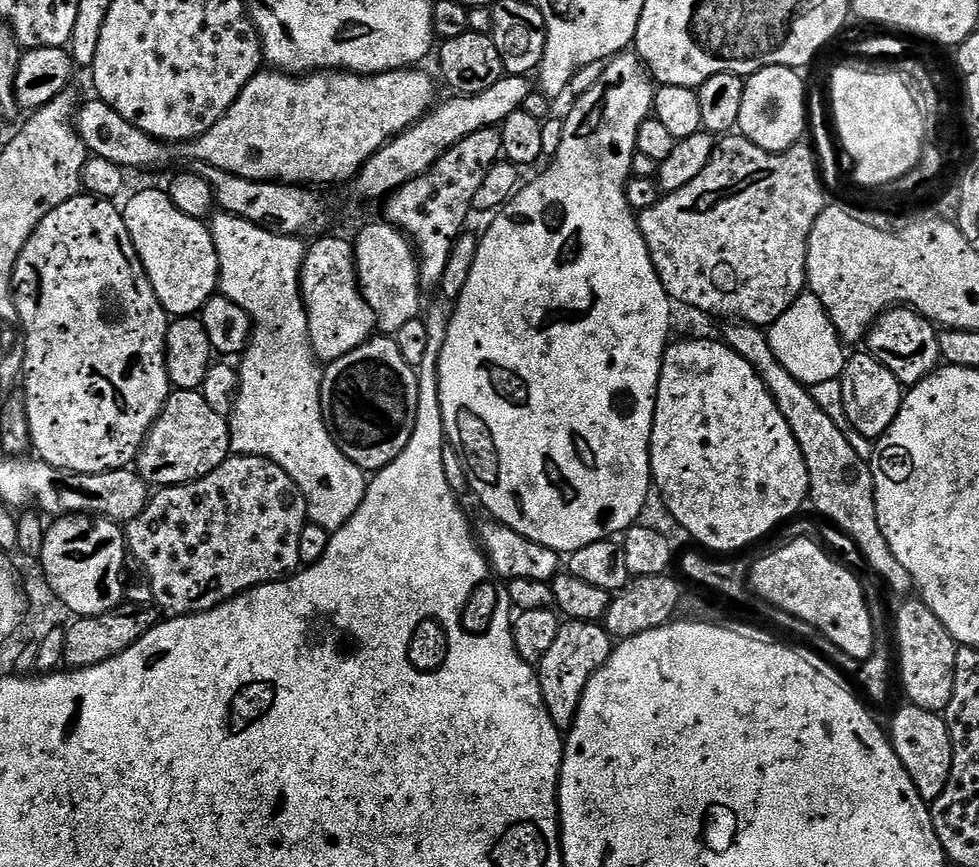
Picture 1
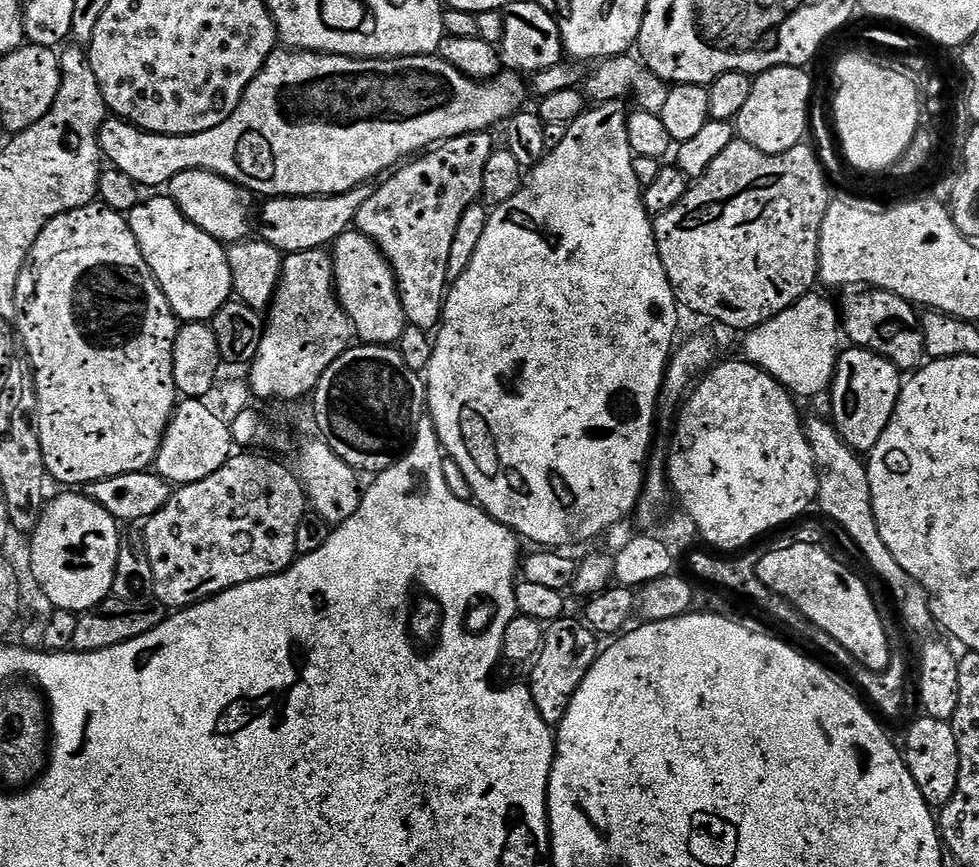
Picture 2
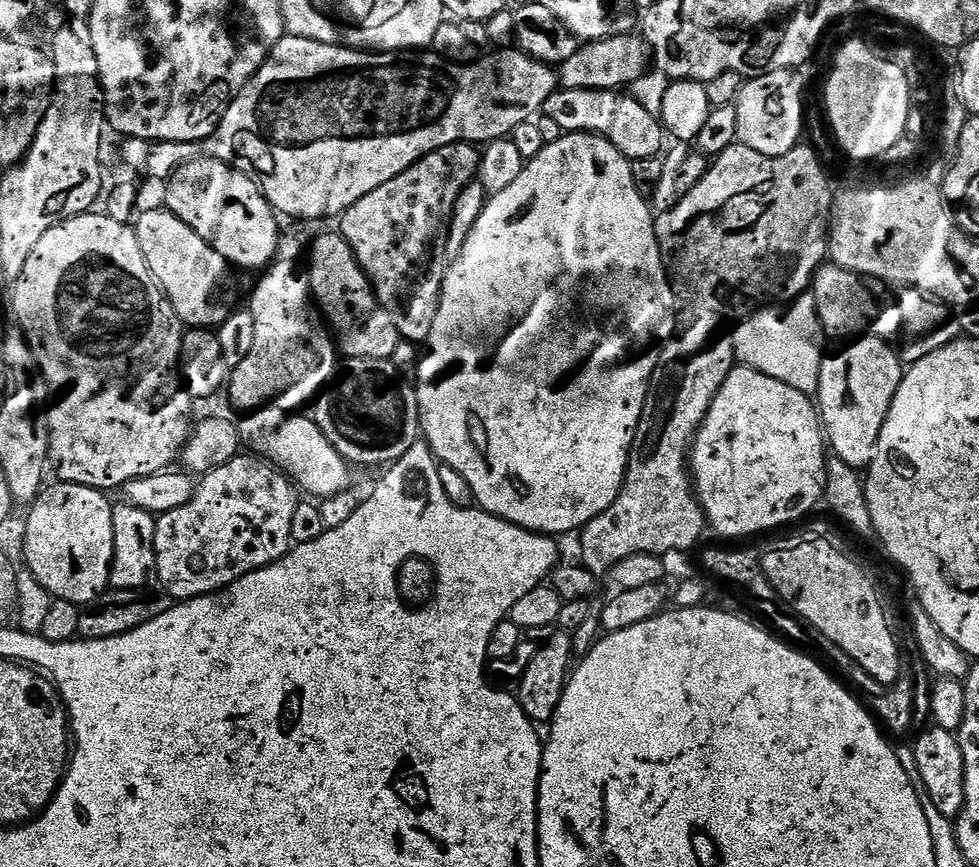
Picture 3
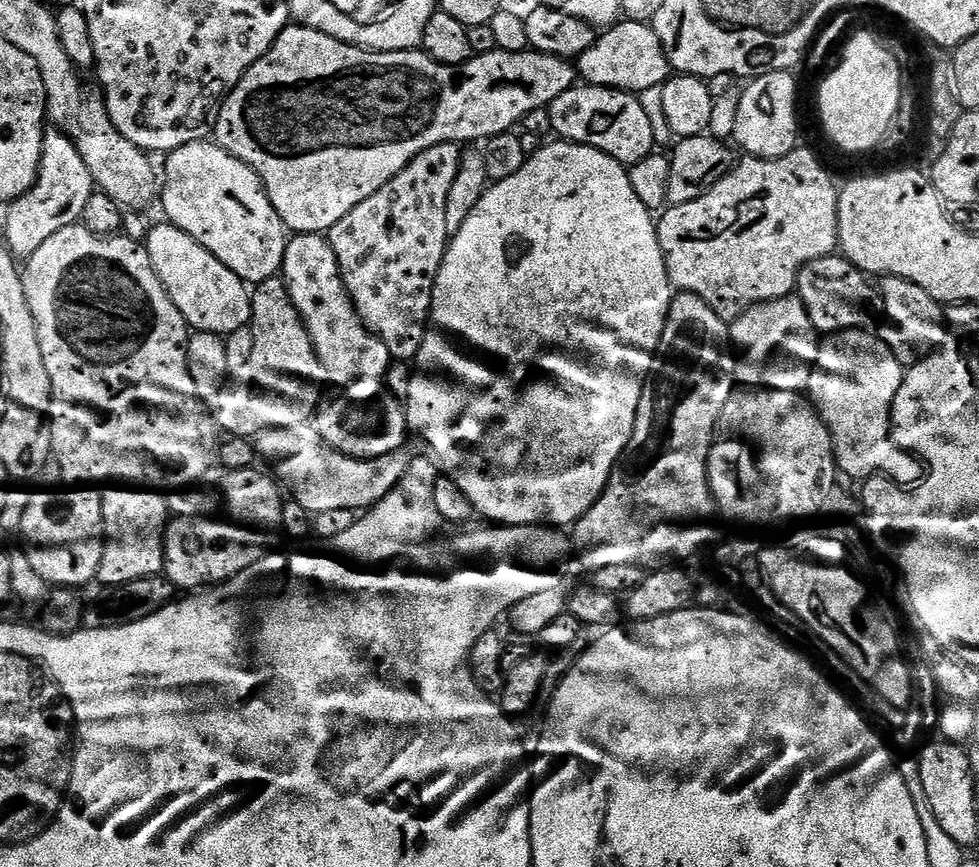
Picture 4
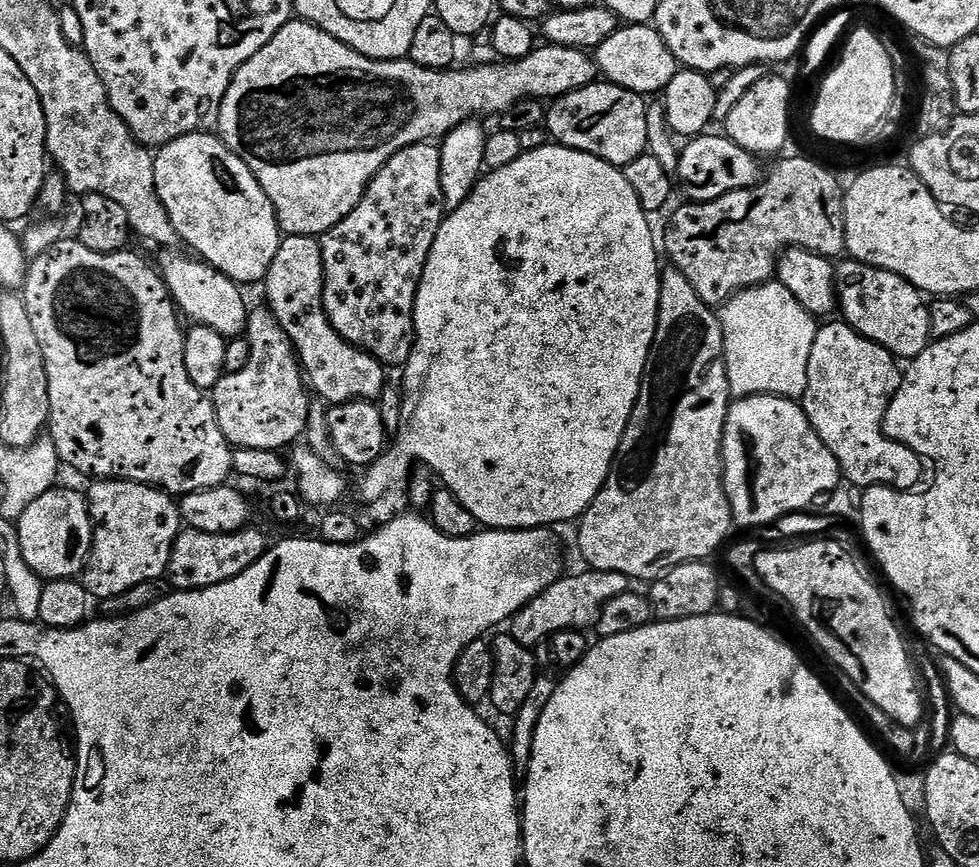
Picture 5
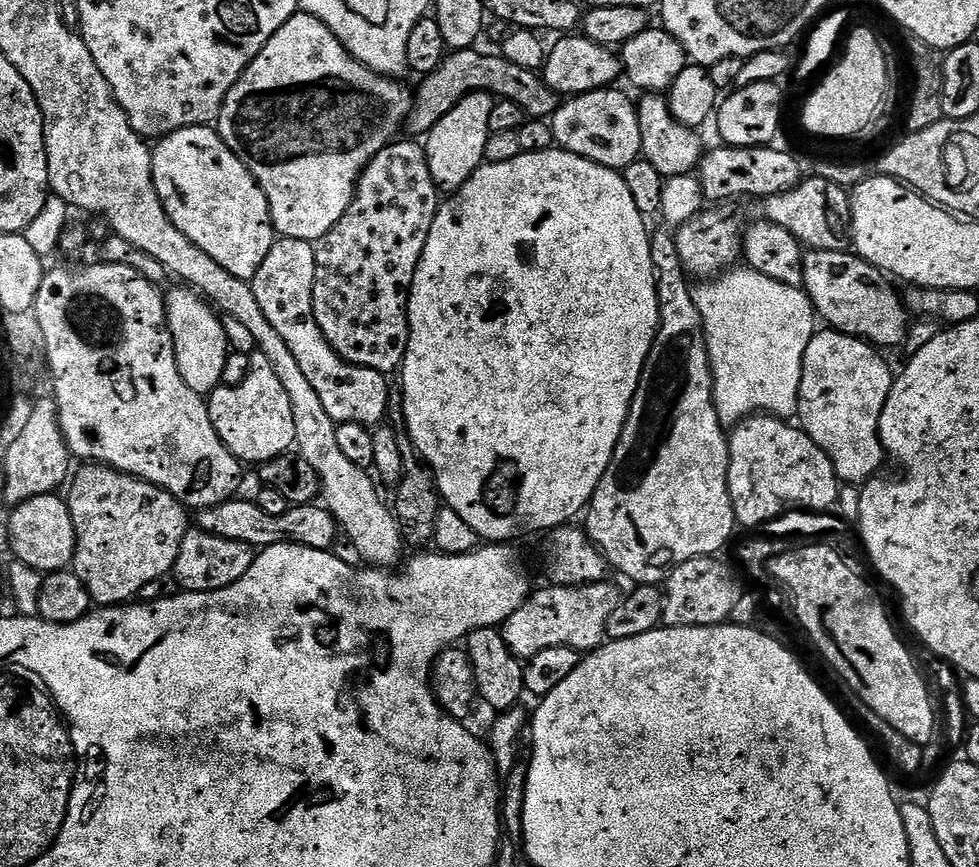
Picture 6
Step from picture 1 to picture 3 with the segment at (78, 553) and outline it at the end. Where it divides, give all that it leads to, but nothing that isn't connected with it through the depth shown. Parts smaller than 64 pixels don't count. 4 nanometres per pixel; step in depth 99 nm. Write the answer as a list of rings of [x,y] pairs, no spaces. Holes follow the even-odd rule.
[[[56,482],[53,488],[45,487],[27,509],[26,568],[55,599],[81,606],[93,604],[109,587],[114,558],[114,504],[104,496],[98,488]]]

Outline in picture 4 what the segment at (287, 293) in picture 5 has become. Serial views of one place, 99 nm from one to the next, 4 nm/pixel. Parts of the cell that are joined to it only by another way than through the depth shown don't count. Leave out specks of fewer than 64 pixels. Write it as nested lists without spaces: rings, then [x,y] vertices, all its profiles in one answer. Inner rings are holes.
[[[315,232],[293,235],[286,246],[282,279],[290,294],[290,302],[294,302],[294,306],[314,342],[314,350],[318,354],[318,362],[322,366],[327,383],[343,386],[358,378],[379,380],[387,377],[388,369],[394,363],[390,350],[386,350],[386,342],[382,342],[382,338],[369,332],[367,326],[362,322],[362,318],[358,318],[356,307],[352,305],[350,294],[342,282],[342,274],[338,270],[338,258],[330,246],[327,235]]]

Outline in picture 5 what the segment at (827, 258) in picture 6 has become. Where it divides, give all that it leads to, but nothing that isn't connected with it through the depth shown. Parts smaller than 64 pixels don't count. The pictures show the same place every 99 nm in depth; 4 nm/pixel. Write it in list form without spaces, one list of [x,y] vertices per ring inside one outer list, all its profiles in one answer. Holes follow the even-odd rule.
[[[844,258],[836,264],[836,295],[839,311],[844,311],[843,323],[885,348],[897,361],[916,360],[928,348],[932,340],[929,301],[906,278],[860,260]]]

